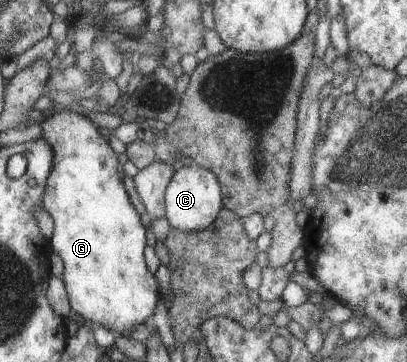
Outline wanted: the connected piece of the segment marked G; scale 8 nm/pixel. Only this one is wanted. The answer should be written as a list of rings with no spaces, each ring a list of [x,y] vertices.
[[[56,105],[50,118],[39,123],[43,138],[53,150],[53,166],[49,170],[45,190],[41,194],[41,206],[53,222],[50,250],[61,258],[61,282],[67,292],[71,314],[91,320],[108,328],[116,335],[127,335],[133,326],[150,322],[157,300],[161,298],[155,276],[147,269],[143,248],[151,242],[150,233],[143,229],[139,216],[123,187],[125,173],[108,140],[99,134],[99,128],[84,115]]]

